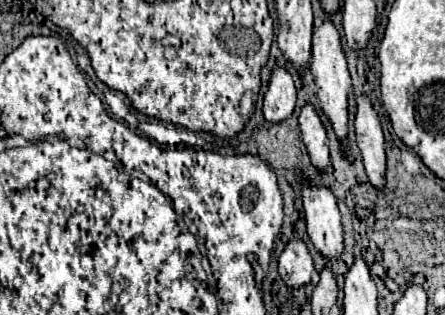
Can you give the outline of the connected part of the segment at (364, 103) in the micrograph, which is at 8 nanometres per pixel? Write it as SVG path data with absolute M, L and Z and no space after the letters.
M366 94L356 96L356 106L358 106L358 112L354 120L354 130L356 130L358 148L362 152L364 168L366 168L370 182L376 188L382 188L386 156L384 156L384 136L382 136L382 128L378 122L378 114L372 108L372 102Z

